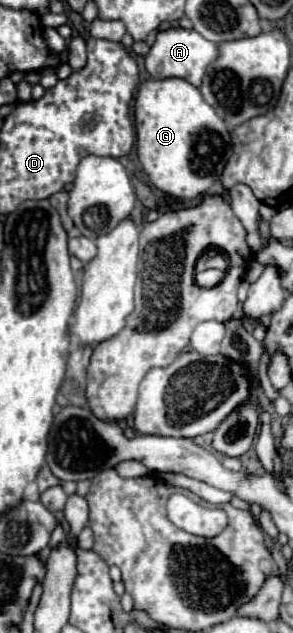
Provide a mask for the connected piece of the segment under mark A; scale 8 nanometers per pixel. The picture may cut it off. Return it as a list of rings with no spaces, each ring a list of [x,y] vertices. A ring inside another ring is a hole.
[[[170,27],[166,31],[158,31],[154,45],[150,47],[148,55],[144,57],[146,71],[150,73],[152,79],[168,79],[168,77],[178,77],[190,81],[194,87],[200,87],[202,75],[206,67],[218,57],[218,45],[212,41],[206,41],[200,33],[194,29],[182,29],[182,27]]]

